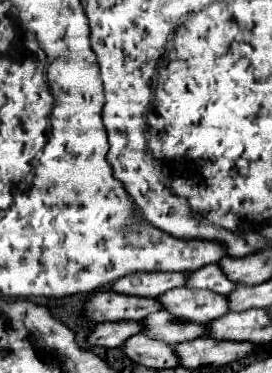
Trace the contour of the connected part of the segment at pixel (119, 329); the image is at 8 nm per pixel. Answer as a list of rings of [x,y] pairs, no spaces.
[[[104,322],[90,330],[86,342],[100,348],[118,348],[126,342],[126,338],[138,332],[144,332],[140,322]]]

